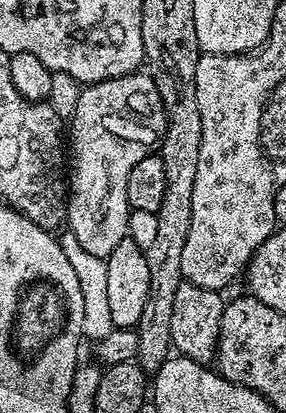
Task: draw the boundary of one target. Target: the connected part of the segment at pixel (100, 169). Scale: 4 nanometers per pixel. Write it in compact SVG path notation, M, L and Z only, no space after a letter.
M134 73L82 86L79 105L75 105L75 113L67 123L67 151L71 156L71 170L67 175L67 231L87 253L106 260L111 249L128 236L131 208L127 201L127 177L131 177L131 169L139 165L143 157L160 148L164 135L163 101L149 74Z

